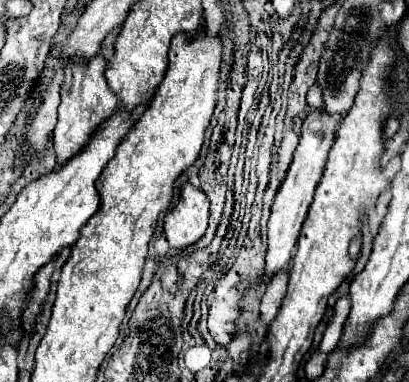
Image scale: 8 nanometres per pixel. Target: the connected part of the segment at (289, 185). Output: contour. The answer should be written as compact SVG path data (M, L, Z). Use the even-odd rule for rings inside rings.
M309 112L309 116L303 120L301 128L301 140L293 156L293 164L285 176L285 182L279 186L279 192L275 196L271 216L269 216L269 246L267 246L267 256L265 256L265 280L271 280L275 274L279 274L293 258L295 244L303 226L303 220L307 216L307 210L313 202L315 188L323 176L325 164L327 164L327 154L329 148L333 146L335 140L335 130L339 116L329 116L327 112Z

